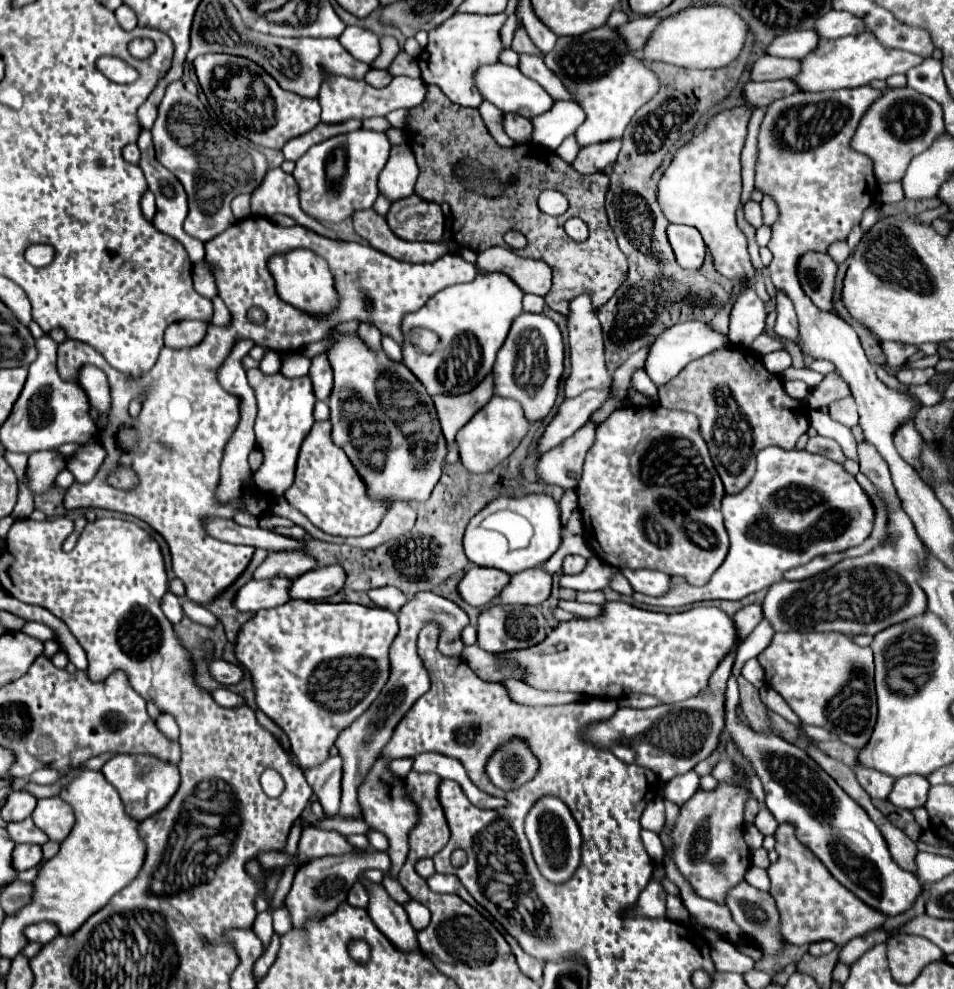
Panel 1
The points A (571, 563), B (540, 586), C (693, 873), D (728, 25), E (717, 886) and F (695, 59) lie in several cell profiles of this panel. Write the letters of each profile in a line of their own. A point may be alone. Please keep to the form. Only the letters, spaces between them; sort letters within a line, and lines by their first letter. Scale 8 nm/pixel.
A
B
C E
D F

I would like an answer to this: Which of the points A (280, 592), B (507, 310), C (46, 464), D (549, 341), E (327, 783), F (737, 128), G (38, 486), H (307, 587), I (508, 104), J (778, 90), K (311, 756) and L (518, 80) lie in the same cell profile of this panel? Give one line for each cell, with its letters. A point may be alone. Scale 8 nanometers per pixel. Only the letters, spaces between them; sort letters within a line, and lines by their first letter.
A
B
C G
D
E
F
H
I L
J
K

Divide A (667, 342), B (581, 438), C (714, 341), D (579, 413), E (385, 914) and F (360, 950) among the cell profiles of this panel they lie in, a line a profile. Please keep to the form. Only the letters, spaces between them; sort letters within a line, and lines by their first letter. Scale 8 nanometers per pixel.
A C
B
D
E
F

